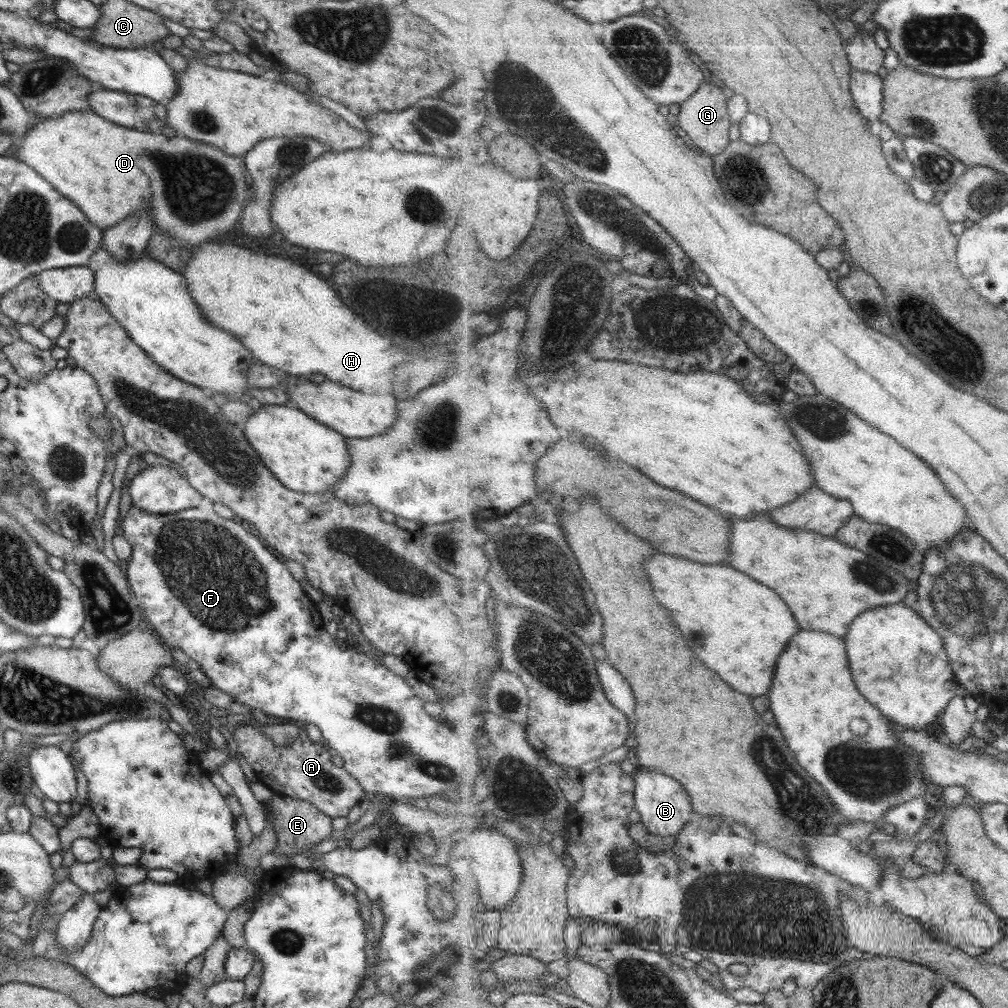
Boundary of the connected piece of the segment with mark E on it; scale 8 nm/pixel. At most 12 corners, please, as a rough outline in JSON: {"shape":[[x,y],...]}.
{"shape":[[273,794],[267,803],[286,855],[330,836],[331,819],[310,802]]}

